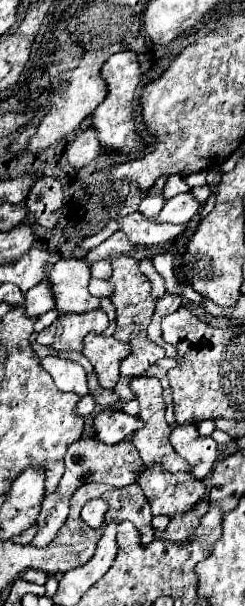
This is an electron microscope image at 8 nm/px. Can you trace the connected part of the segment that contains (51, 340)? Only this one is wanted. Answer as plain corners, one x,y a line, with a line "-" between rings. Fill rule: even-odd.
90,310
84,314
60,314
48,328
44,328
36,342
50,346
58,352
82,350
82,338
88,332
104,332
108,328
108,316
104,310

